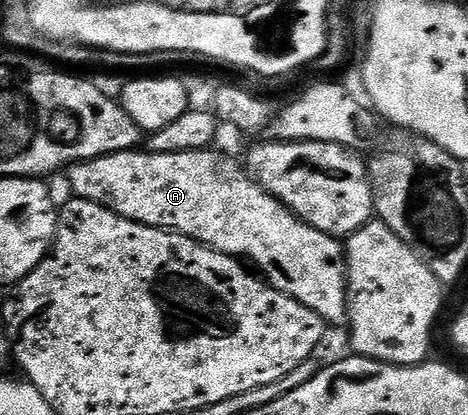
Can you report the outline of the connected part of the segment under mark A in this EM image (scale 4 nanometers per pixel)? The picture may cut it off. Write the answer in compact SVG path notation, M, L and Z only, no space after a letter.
M147 150L115 152L109 156L82 160L79 164L71 165L66 175L76 191L73 193L79 199L92 200L104 208L111 208L119 216L151 228L181 232L183 236L189 236L216 252L224 252L245 261L253 260L273 288L302 302L302 306L314 310L314 314L322 317L325 325L343 325L348 319L348 266L345 245L337 237L322 234L322 230L314 230L314 226L302 222L285 204L278 202L278 198L271 196L241 161L239 164L216 151L174 154Z

